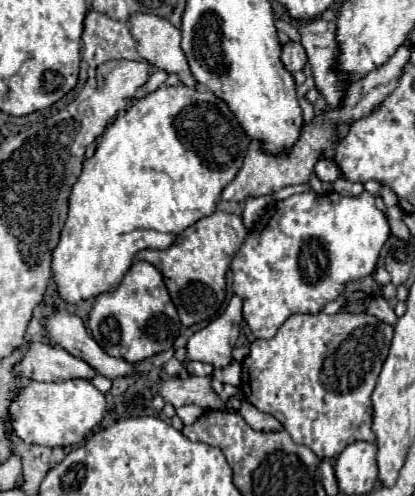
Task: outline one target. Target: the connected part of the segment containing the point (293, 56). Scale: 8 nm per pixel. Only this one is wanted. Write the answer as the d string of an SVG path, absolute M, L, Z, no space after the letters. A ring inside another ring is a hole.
M286 43L282 45L282 65L290 71L296 73L304 67L306 63L306 51L300 43Z

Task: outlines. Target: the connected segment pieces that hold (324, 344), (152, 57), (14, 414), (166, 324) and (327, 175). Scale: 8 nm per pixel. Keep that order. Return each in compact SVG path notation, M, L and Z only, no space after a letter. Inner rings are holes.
M296 313L284 321L272 339L256 339L250 343L250 353L242 361L242 395L256 409L276 417L298 445L308 445L320 459L336 457L354 441L374 441L374 433L370 429L370 395L384 365L384 357L388 355L392 333L392 325L384 325L384 321L368 313Z
M136 13L130 19L130 31L136 39L140 57L148 61L152 69L176 73L182 85L196 87L186 55L180 47L180 29L176 29L168 19L150 13Z
M68 379L68 381L28 381L14 389L14 397L8 407L10 425L18 439L24 443L36 443L46 447L72 447L86 439L88 433L102 421L106 415L104 395L90 385L86 379Z
M134 261L116 291L96 297L88 327L94 341L108 355L122 357L128 363L140 363L146 357L172 347L180 333L180 319L176 307L170 301L160 271L146 261Z
M318 159L316 167L314 167L314 173L316 173L318 179L328 181L328 183L334 183L342 175L338 165L334 161L330 161L330 159Z

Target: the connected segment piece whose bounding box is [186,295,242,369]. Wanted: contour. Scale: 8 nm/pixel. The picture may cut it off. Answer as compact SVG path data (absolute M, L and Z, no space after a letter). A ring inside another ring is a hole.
M232 295L226 311L188 339L188 361L204 361L216 369L226 367L232 361L232 349L240 333L240 321L242 301L240 297Z

